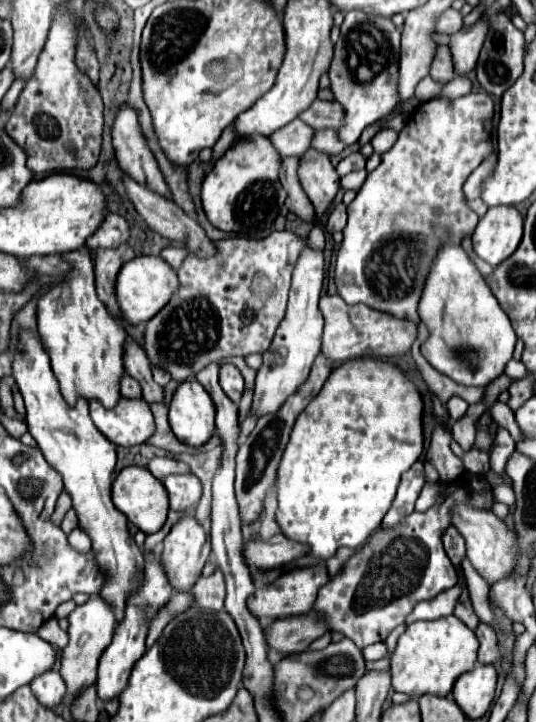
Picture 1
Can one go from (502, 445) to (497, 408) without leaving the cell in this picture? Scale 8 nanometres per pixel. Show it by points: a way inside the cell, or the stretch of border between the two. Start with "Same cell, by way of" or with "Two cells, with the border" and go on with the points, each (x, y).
Two cells, with the border (496, 424), (502, 424), (502, 426), (508, 428), (508, 430), (511, 432), (511, 435), (513, 436), (513, 439), (516, 442)

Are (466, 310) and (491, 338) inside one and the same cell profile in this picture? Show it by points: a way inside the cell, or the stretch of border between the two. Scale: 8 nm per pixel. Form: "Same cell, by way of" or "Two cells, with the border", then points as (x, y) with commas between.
Same cell, by way of (474, 328)

